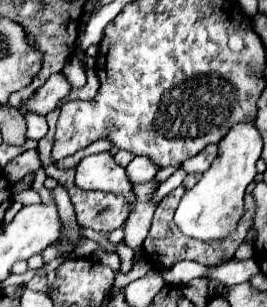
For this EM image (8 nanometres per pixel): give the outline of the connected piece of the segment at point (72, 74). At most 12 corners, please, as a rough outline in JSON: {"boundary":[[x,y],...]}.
{"boundary":[[75,55],[65,63],[63,75],[71,87],[85,85],[85,69]]}

